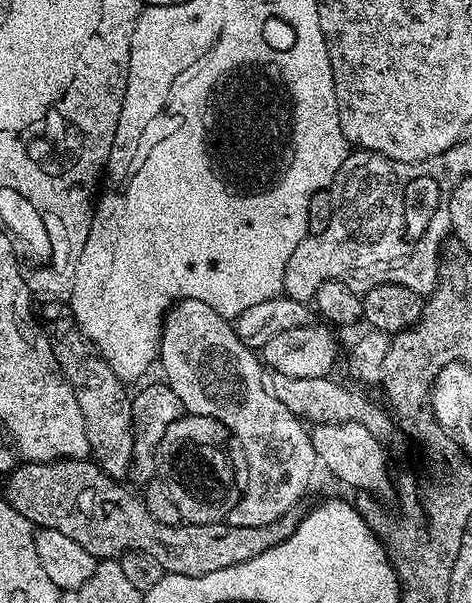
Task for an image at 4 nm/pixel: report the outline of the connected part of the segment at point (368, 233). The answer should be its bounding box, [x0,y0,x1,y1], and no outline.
[283,149,440,303]

